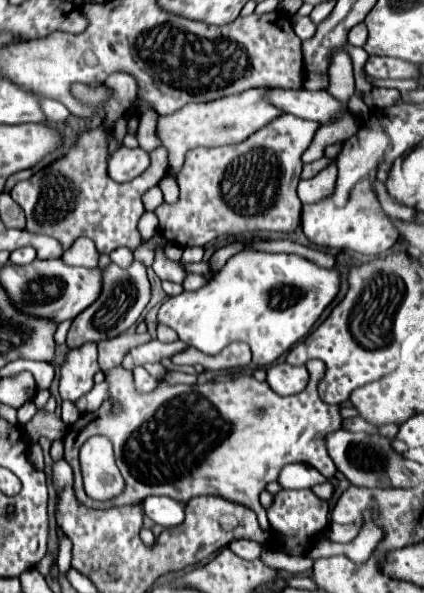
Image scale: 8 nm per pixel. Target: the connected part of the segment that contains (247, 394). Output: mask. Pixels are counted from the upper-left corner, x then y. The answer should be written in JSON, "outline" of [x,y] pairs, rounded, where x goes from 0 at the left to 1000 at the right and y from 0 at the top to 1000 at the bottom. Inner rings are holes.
{"outline":[[[738,607],[724,617],[729,617],[733,641],[715,661],[691,664],[691,668],[658,668],[634,654],[630,644],[606,644],[587,631],[573,631],[573,634],[564,634],[554,641],[535,641],[535,644],[488,644],[488,648],[460,648],[460,651],[375,644],[366,658],[356,658],[347,664],[328,664],[318,658],[309,624],[295,624],[290,617],[248,624],[248,644],[257,648],[257,668],[276,671],[290,681],[290,698],[262,702],[257,698],[262,678],[248,675],[233,691],[191,698],[186,708],[200,712],[200,718],[167,715],[158,722],[158,732],[149,735],[153,776],[172,789],[172,823],[182,843],[191,850],[205,850],[210,857],[262,857],[262,853],[328,850],[347,836],[361,836],[361,833],[399,836],[422,847],[446,847],[460,836],[521,836],[531,843],[545,843],[545,847],[592,857],[606,867],[616,890],[630,897],[634,877],[630,877],[625,857],[611,847],[611,833],[634,813],[653,809],[667,786],[691,782],[691,779],[729,782],[729,786],[748,789],[767,806],[781,806],[795,793],[767,759],[767,735],[800,725],[809,705],[800,698],[800,685],[776,685],[752,671],[748,644],[762,634],[762,610]],[[224,732],[252,735],[262,745],[276,745],[276,786],[300,816],[295,830],[257,847],[224,847],[196,826],[182,766],[186,766],[191,749]]]}

